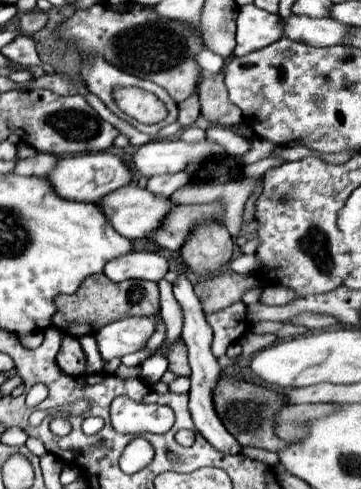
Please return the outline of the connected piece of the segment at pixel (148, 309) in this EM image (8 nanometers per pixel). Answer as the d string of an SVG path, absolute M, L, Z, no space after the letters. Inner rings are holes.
M92 274L88 276L76 294L56 296L56 314L52 316L52 326L58 330L70 334L70 336L86 336L96 334L104 324L110 324L114 320L122 320L128 316L150 316L160 312L160 294L158 284L148 280L124 280L124 282L112 282L104 274Z

